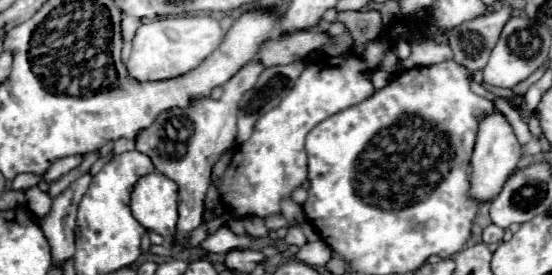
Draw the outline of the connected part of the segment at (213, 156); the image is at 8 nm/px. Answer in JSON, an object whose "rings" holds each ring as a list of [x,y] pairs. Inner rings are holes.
{"rings":[[[250,60],[244,68],[240,68],[238,74],[234,74],[224,84],[224,94],[220,100],[202,98],[192,102],[190,108],[180,110],[174,108],[166,114],[162,114],[150,128],[142,130],[136,138],[136,150],[146,154],[154,168],[174,180],[178,184],[178,242],[186,244],[190,240],[190,234],[202,224],[202,212],[204,212],[204,198],[206,190],[210,186],[212,166],[226,154],[234,152],[236,148],[236,116],[238,116],[238,104],[248,92],[260,72],[266,66],[260,64],[260,60]]]}

